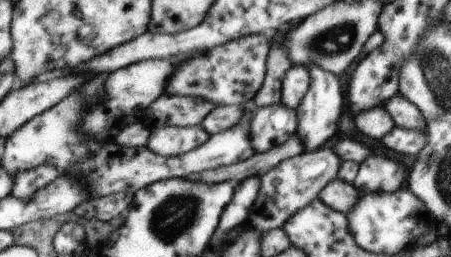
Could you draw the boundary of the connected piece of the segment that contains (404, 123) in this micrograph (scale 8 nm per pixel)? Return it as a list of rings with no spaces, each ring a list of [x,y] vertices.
[[[399,92],[383,107],[395,121],[400,129],[419,131],[427,134],[428,126],[426,118],[421,111]]]

